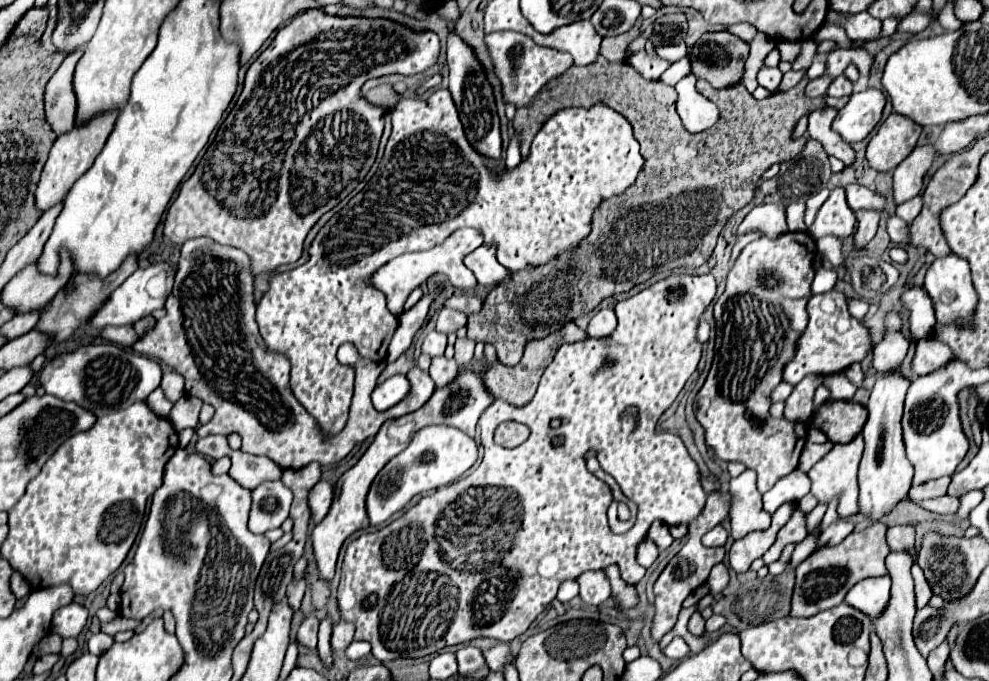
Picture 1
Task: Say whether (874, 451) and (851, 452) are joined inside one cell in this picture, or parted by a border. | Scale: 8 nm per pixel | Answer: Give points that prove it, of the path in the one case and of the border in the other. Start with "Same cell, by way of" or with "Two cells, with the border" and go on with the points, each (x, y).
Two cells, with the border (859, 513), (859, 507), (857, 502), (859, 483), (857, 476), (860, 461), (862, 460), (865, 447), (865, 441), (862, 432)

